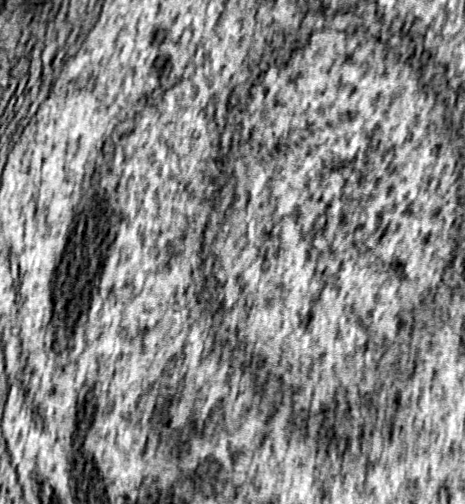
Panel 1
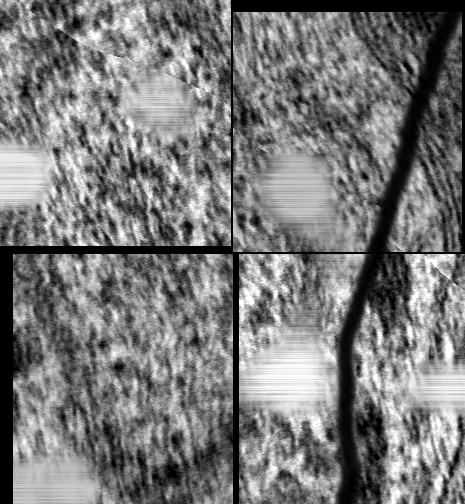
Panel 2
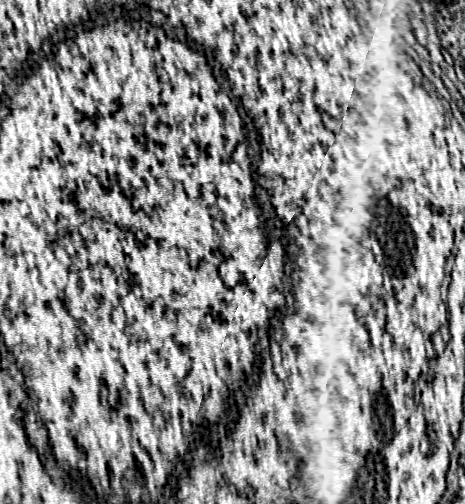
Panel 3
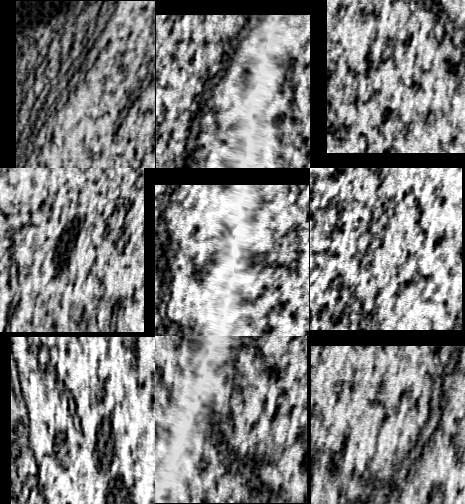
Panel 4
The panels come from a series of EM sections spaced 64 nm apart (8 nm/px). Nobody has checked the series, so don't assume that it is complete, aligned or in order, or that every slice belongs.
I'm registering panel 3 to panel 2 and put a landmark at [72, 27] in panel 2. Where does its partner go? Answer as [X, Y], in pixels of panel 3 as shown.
[87, 70]

